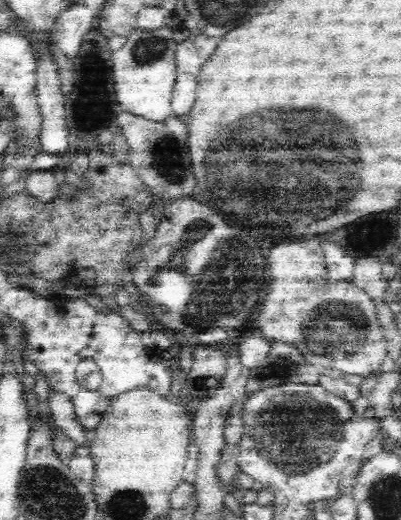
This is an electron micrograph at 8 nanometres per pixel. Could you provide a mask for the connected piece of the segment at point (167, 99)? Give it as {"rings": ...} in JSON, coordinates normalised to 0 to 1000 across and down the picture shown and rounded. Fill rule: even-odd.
{"rings":[[[421,46],[392,58],[339,58],[319,67],[307,92],[282,100],[282,146],[294,202],[317,217],[364,227],[382,235],[406,235],[431,223],[426,188],[439,162],[436,112],[444,83],[431,75],[431,54]]]}

